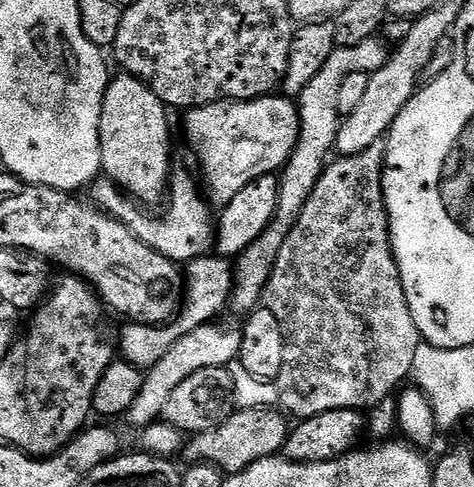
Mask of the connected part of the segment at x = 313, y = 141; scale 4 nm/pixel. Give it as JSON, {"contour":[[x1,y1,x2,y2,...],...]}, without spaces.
{"contour":[[375,37,363,40,363,44,338,46,335,52,331,52,327,64,323,64,321,71,311,79,311,84,307,84,307,88,303,88,303,92,299,95,301,140,280,171,279,204,273,222,263,232,263,236,259,236,259,240,255,240,255,244,251,244,251,248,247,248,239,256,239,261,235,266,237,273,231,306,232,309,237,309,241,316,248,315,262,305,265,286,269,282,273,265,279,256,279,248,283,248,283,240,287,240,294,224,301,217,311,192,317,187,319,176,325,171,327,159,330,157,328,156,329,150,331,154,336,147,337,133,343,117,339,112,339,84,343,84,343,80,347,80,347,76,355,72,369,74,383,68,383,64,389,59,391,50,381,41,380,37]]}

